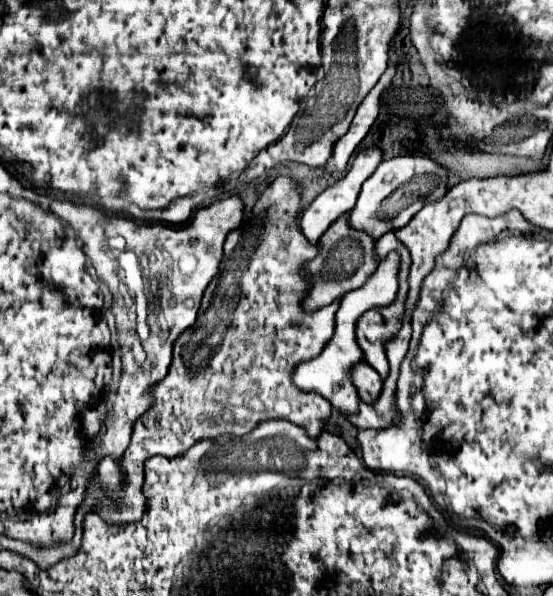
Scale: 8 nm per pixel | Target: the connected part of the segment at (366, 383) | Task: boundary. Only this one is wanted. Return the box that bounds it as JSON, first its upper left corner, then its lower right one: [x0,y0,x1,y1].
[350,363,382,403]

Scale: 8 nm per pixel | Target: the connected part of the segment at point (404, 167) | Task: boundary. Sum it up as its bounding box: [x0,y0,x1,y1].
[348,157,446,241]

